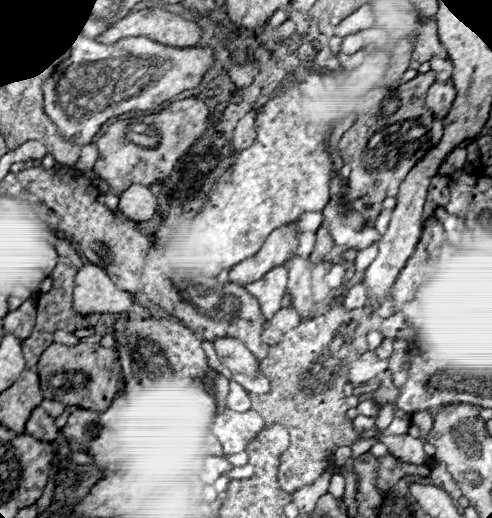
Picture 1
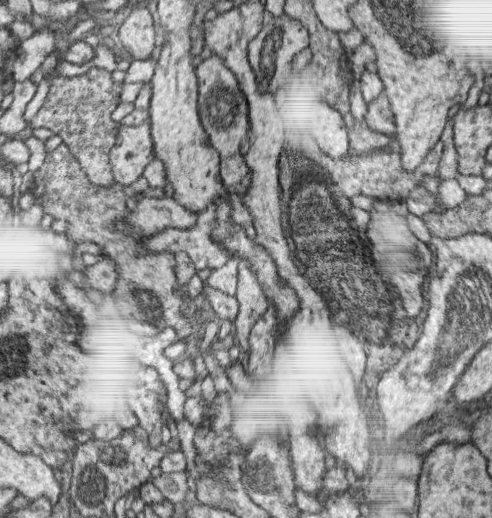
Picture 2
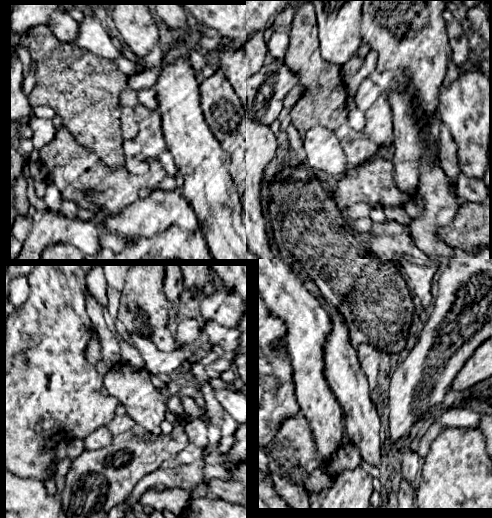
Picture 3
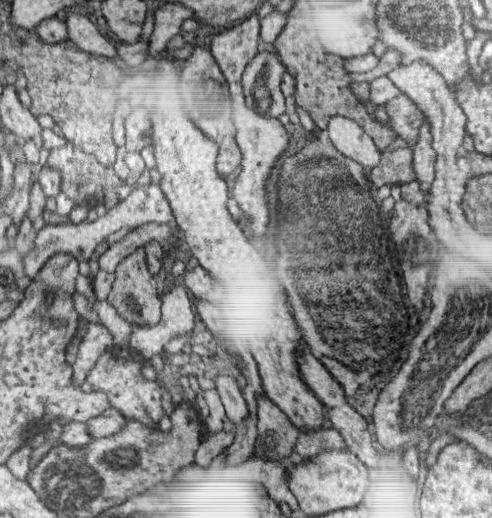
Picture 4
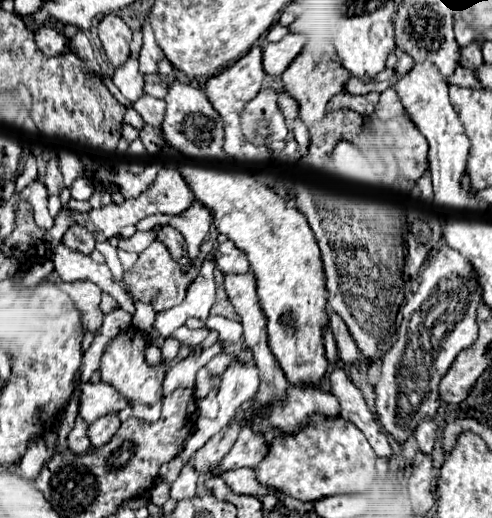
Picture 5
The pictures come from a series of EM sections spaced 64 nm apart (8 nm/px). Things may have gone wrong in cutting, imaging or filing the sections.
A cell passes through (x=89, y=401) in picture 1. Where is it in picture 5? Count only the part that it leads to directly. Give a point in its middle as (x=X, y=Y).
(x=263, y=123)

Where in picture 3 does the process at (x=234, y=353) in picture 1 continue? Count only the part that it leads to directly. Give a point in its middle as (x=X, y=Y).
(x=147, y=217)

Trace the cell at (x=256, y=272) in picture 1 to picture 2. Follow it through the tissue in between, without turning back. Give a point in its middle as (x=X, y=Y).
(x=251, y=303)

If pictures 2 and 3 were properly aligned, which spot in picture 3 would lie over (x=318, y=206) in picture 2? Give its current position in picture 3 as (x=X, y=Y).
(x=308, y=216)

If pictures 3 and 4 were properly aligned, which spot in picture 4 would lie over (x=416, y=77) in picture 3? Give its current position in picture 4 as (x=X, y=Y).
(x=438, y=84)

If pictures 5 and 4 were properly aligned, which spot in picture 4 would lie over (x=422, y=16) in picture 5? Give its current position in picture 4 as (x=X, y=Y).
(x=422, y=10)

